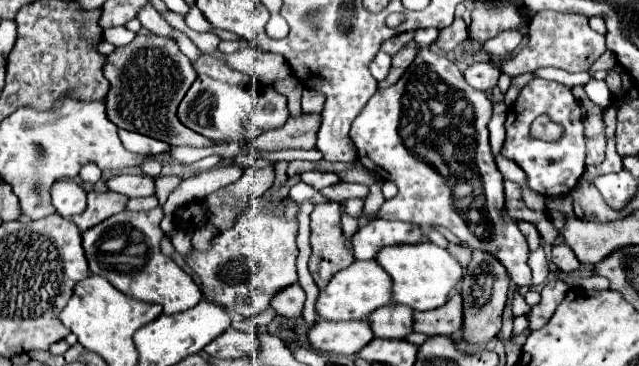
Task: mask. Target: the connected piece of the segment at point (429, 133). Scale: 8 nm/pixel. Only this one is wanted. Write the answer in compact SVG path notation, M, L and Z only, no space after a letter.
M420 29L414 33L414 41L420 51L412 61L412 67L408 67L408 71L392 87L378 89L352 123L350 135L358 149L358 161L368 169L376 169L384 179L394 181L398 187L398 195L386 201L374 217L408 221L414 225L438 223L458 237L460 247L496 255L518 287L530 285L530 267L526 263L530 251L522 231L518 229L518 221L504 211L502 173L496 169L488 143L492 101L486 93L472 89L464 81L462 71L450 59L430 51L430 43L436 35L438 29Z

